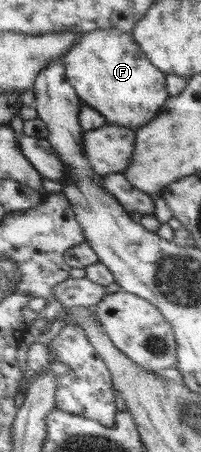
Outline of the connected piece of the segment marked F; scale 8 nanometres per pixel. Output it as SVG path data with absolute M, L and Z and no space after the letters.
M117 28L84 32L67 50L63 62L67 79L84 104L94 107L109 124L138 130L153 120L171 97L166 73L145 55L132 33Z

